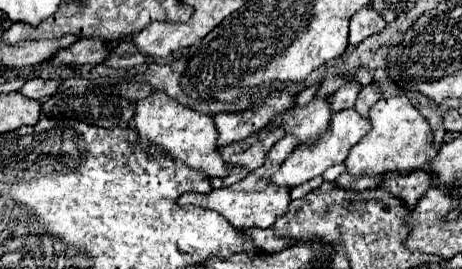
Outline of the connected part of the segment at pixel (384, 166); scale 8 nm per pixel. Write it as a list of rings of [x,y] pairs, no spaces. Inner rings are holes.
[[[382,98],[378,100],[368,114],[372,130],[352,146],[348,158],[344,160],[346,172],[352,176],[382,176],[388,172],[410,172],[424,168],[428,158],[436,154],[432,148],[432,132],[426,118],[410,104],[408,98]]]

